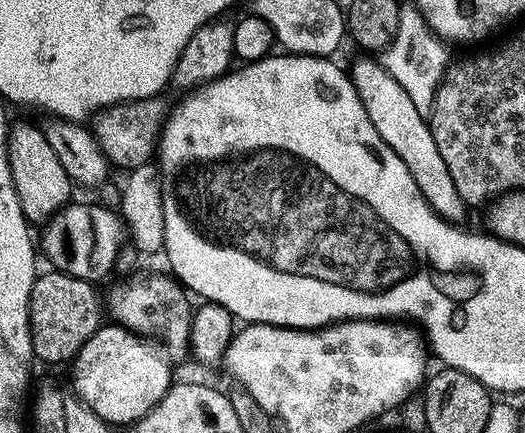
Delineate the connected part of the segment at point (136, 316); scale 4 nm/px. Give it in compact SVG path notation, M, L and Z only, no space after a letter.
M171 275L132 276L122 281L120 287L110 289L108 296L106 292L106 312L120 327L162 342L165 353L176 361L190 352L192 318L187 298L185 289Z

